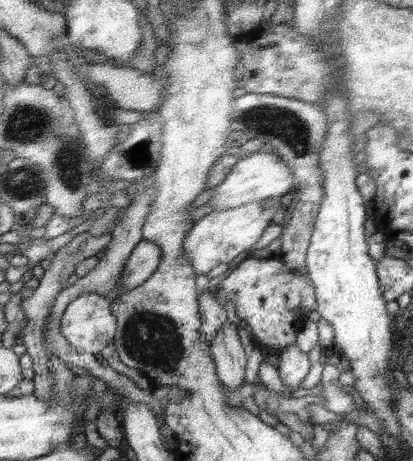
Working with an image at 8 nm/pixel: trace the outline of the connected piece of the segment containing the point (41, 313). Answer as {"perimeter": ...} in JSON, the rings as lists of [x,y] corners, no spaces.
{"perimeter":[[[88,231],[75,236],[71,241],[57,250],[47,270],[38,271],[39,276],[33,284],[33,289],[35,290],[33,295],[21,303],[24,315],[29,318],[29,323],[22,330],[21,343],[26,346],[26,353],[31,356],[33,361],[32,369],[36,374],[33,394],[37,397],[48,399],[51,387],[53,386],[53,381],[51,380],[53,374],[49,368],[50,360],[47,350],[44,347],[44,340],[42,339],[43,328],[44,324],[46,324],[47,315],[49,315],[49,309],[52,308],[52,304],[60,293],[60,290],[66,286],[69,276],[75,272],[77,264],[86,258],[97,256],[111,242],[111,239],[112,236],[106,232],[99,237],[92,236]]]}

